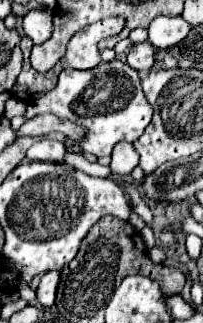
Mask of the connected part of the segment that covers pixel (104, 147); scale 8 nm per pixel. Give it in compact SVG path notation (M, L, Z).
M115 59L109 63L101 61L99 67L93 67L91 71L61 71L57 87L41 99L37 99L35 103L31 103L25 115L35 117L41 113L53 113L61 119L79 123L87 131L87 135L81 141L77 141L81 151L101 157L111 155L113 147L119 141L133 143L135 139L139 139L151 121L153 109L141 91L139 73L125 61Z

